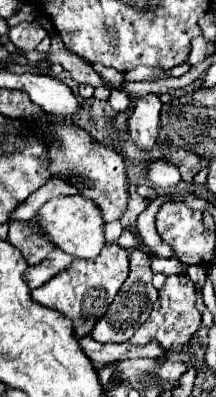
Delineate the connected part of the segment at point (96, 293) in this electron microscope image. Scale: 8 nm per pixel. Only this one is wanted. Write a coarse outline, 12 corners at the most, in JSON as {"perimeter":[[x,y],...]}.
{"perimeter":[[104,245],[32,291],[80,339],[128,277],[130,251]]}

